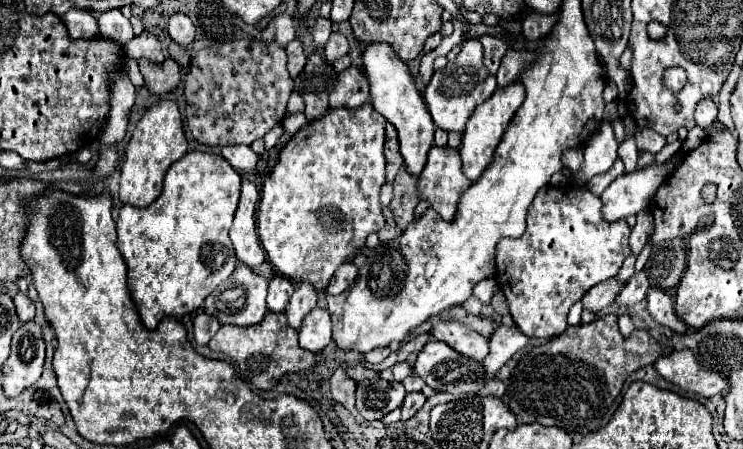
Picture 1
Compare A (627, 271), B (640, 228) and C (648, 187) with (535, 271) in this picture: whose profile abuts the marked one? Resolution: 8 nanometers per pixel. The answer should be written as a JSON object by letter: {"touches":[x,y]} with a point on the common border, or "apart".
{"A":{"touches":[622,264]},"B":{"touches":[628,241]},"C":{"touches":[603,217]}}

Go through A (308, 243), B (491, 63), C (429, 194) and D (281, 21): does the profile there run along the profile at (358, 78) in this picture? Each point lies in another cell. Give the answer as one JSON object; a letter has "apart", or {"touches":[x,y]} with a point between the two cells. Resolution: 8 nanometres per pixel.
{"A":{"touches":[349,108]},"B":"apart","C":"apart","D":"apart"}

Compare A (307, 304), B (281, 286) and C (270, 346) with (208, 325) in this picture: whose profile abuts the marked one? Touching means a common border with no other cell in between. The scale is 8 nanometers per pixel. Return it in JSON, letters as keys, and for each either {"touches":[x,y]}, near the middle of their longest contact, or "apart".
{"A":"apart","B":"apart","C":{"touches":[214,334]}}

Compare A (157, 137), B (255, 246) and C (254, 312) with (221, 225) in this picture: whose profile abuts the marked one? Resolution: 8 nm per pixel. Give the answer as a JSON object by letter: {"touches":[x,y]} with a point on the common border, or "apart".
{"A":{"touches":[161,187]},"B":{"touches":[232,222]},"C":{"touches":[219,283]}}

